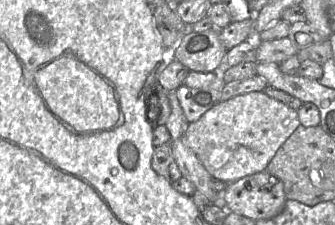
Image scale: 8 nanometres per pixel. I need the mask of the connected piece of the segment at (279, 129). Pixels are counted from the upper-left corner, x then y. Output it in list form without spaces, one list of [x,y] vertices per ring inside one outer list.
[[[256,91],[213,105],[199,120],[189,123],[185,142],[212,178],[218,183],[231,183],[265,172],[278,149],[300,125],[296,110]]]

